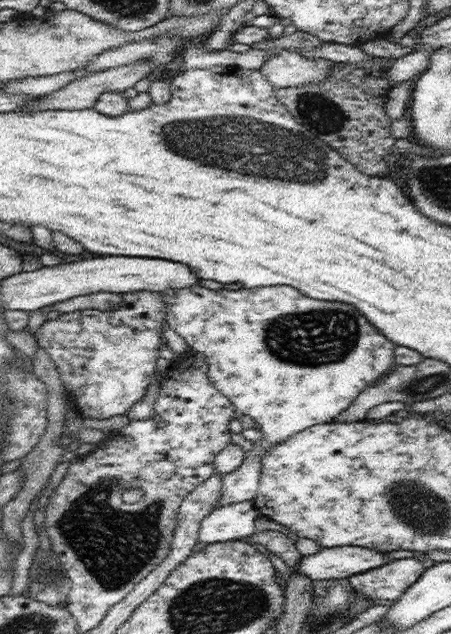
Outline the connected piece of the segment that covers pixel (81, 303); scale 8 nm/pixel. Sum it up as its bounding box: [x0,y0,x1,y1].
[39,292,122,314]

